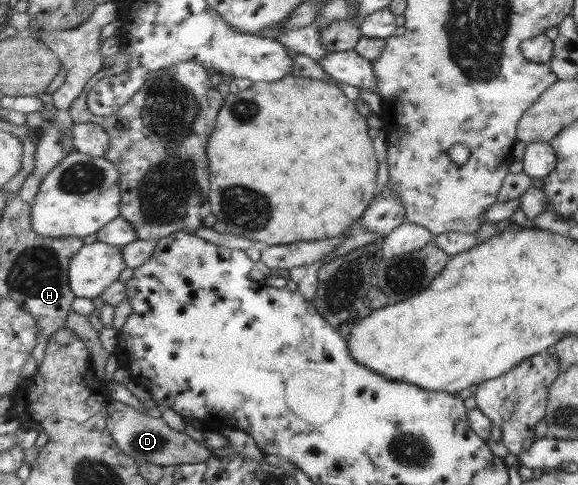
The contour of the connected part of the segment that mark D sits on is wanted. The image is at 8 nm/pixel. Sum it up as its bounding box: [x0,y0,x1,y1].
[107,399,214,468]

